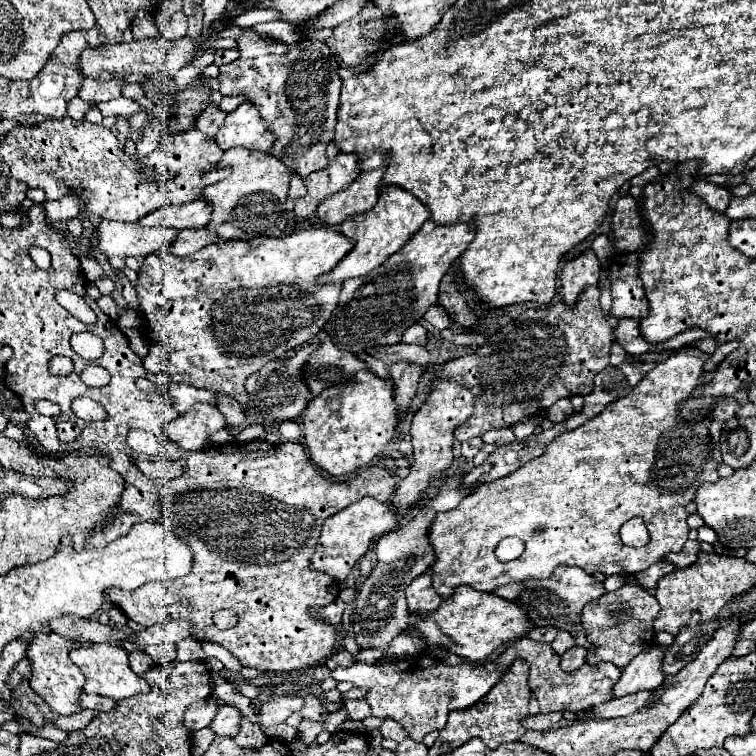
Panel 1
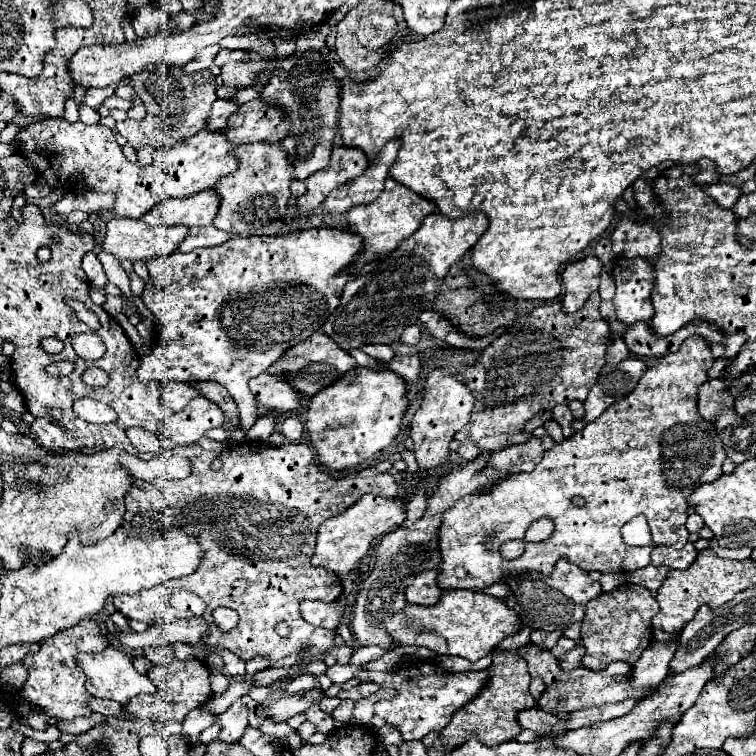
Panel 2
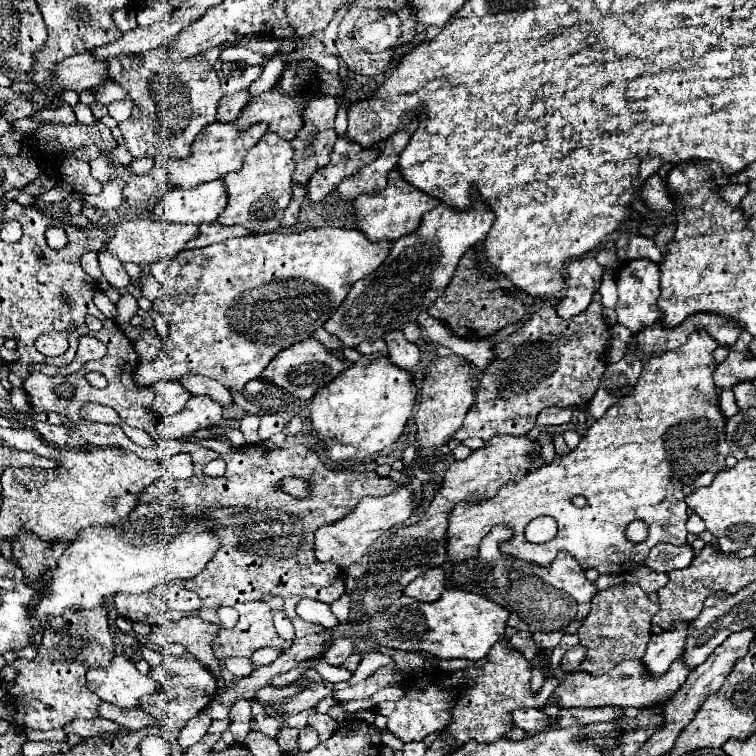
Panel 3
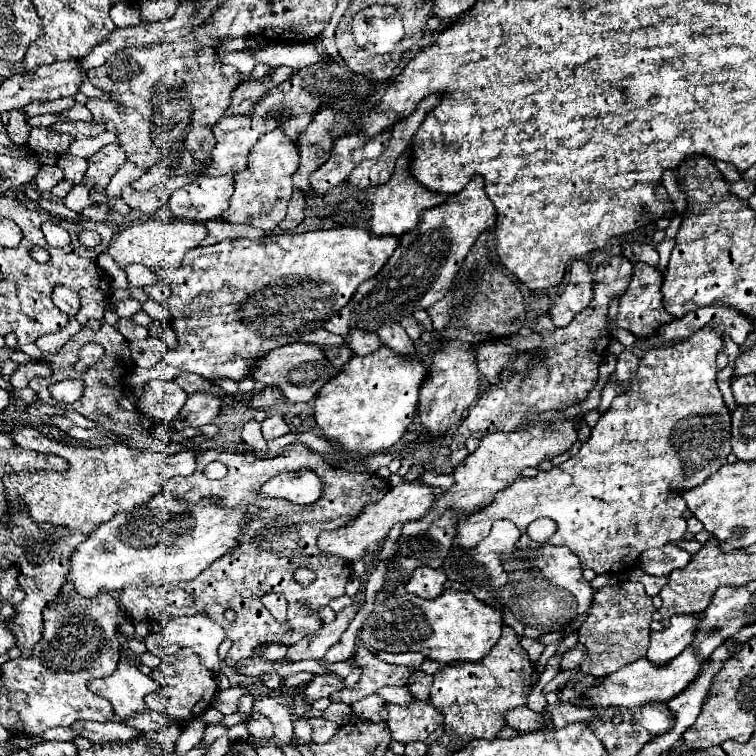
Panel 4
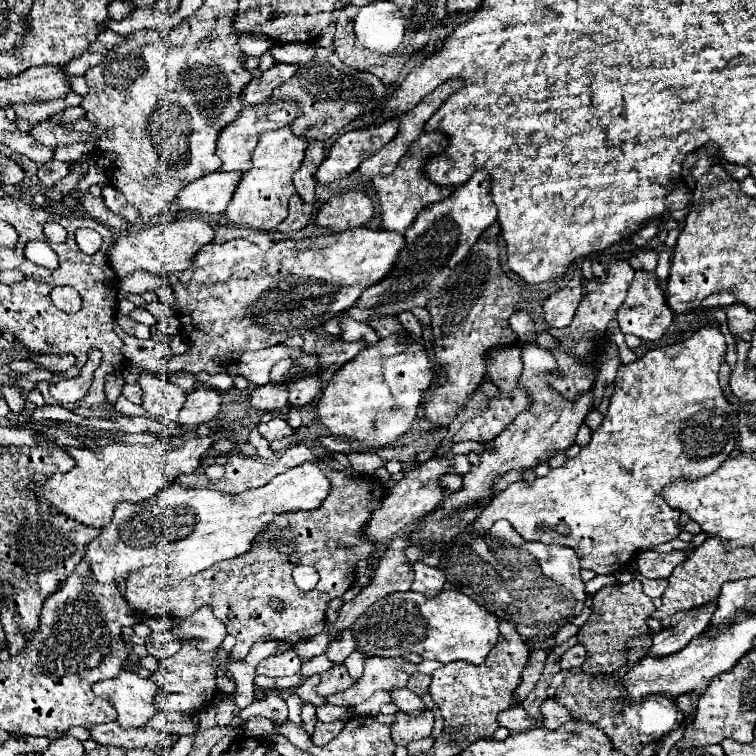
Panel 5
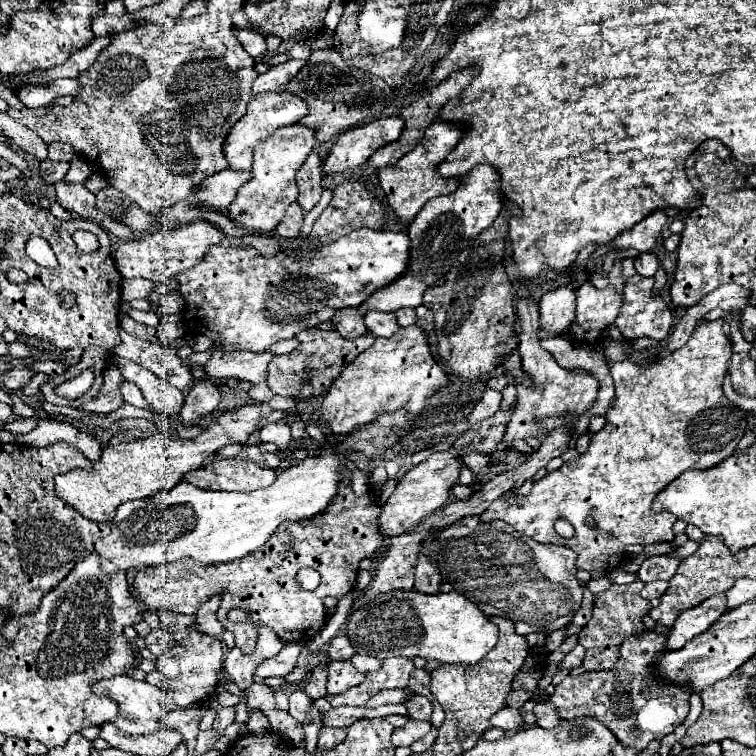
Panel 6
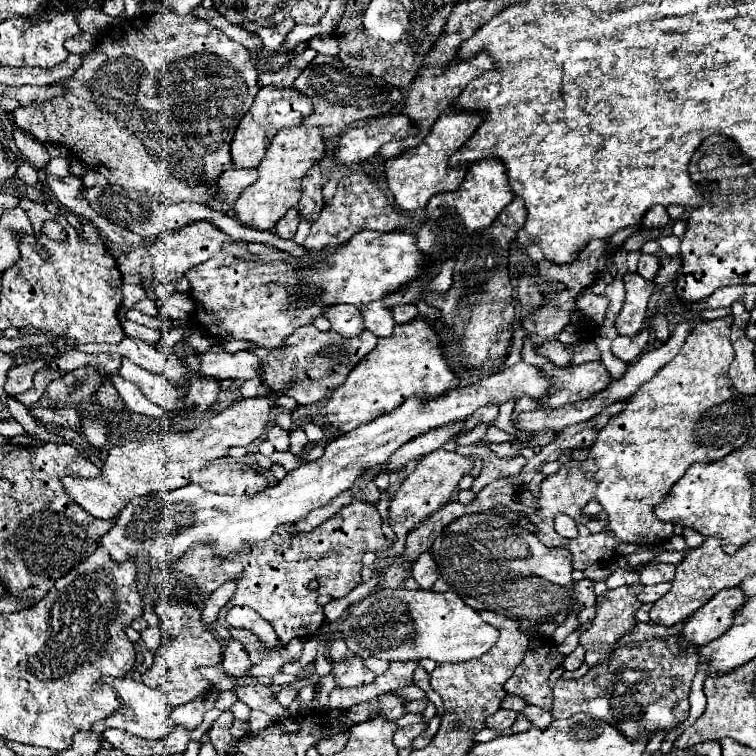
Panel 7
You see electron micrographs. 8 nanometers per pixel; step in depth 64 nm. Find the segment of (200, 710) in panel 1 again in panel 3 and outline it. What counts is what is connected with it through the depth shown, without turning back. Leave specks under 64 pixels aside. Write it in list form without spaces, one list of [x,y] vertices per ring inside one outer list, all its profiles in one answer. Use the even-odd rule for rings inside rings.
[[[198,712],[194,718],[188,720],[188,724],[180,730],[180,736],[178,736],[178,744],[182,750],[188,750],[192,744],[196,744],[208,730],[208,726],[212,724],[212,720],[206,716],[206,712]]]

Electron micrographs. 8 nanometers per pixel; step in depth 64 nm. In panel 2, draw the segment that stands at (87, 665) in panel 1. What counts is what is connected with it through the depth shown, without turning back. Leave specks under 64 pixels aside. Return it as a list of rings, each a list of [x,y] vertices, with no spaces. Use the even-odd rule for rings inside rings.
[[[106,648],[102,654],[88,654],[88,656],[78,656],[80,666],[86,674],[86,690],[96,696],[96,698],[110,698],[110,700],[124,700],[124,704],[128,704],[130,698],[138,696],[138,694],[154,694],[156,686],[152,686],[152,682],[148,680],[148,676],[136,672],[136,668],[132,666],[132,660],[124,654],[118,652],[116,648]]]

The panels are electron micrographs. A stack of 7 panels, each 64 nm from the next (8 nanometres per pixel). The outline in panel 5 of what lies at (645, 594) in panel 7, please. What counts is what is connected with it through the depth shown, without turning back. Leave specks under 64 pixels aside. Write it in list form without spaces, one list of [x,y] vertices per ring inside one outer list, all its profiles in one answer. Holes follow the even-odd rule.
[[[636,574],[636,578],[642,582],[644,594],[650,596],[650,598],[660,598],[664,594],[664,590],[666,590],[666,580],[648,580],[648,578],[640,576],[640,574]]]

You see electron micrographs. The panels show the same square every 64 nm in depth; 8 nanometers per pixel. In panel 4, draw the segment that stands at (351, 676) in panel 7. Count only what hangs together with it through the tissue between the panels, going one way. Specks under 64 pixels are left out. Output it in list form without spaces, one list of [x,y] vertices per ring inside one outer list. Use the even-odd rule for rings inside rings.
[[[338,674],[332,676],[314,676],[312,684],[306,686],[306,702],[310,700],[318,700],[318,698],[328,698],[332,692],[342,690],[344,688],[344,678]]]

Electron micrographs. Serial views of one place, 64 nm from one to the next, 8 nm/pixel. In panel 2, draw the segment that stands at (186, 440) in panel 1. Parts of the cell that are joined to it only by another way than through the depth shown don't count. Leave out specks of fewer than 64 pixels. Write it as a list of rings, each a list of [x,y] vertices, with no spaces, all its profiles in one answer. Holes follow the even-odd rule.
[[[198,396],[196,400],[192,400],[192,404],[188,404],[188,408],[184,408],[184,412],[168,416],[160,424],[158,432],[174,440],[176,444],[194,444],[204,436],[206,430],[218,428],[222,426],[222,422],[224,412],[220,412],[220,408],[208,398]]]

